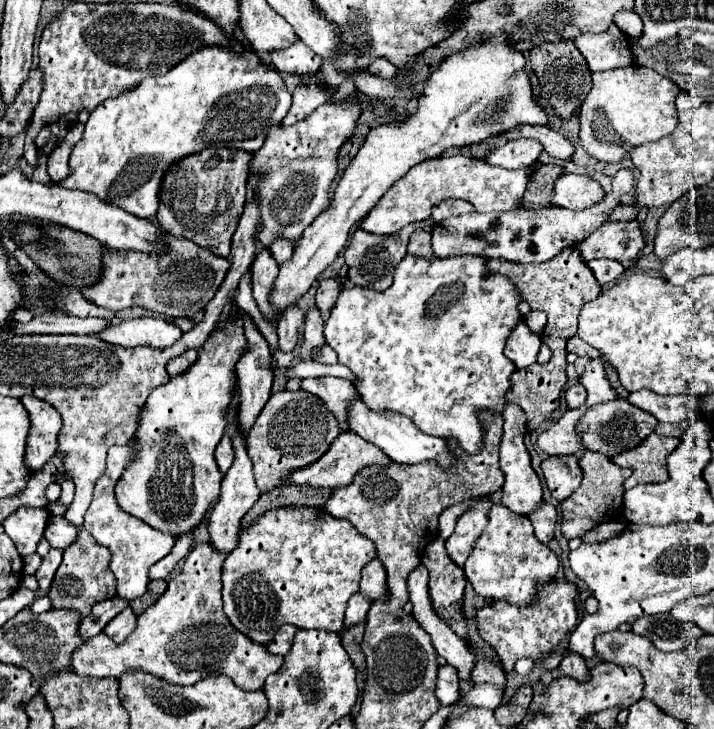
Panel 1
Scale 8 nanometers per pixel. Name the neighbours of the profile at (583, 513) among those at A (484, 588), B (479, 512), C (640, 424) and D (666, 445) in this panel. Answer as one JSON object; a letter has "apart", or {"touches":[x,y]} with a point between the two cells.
{"A":"apart","B":"apart","C":{"touches":[600,452]},"D":{"touches":[622,467]}}

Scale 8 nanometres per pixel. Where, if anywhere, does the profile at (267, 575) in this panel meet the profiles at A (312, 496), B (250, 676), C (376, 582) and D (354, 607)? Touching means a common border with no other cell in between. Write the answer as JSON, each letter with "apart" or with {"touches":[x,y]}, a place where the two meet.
{"A":{"touches":[280,507]},"B":{"touches":[225,613]},"C":{"touches":[361,571]},"D":{"touches":[345,609]}}

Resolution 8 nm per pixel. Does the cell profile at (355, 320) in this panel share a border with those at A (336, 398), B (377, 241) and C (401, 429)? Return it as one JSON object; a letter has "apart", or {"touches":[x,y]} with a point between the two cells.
{"A":{"touches":[356,390]},"B":{"touches":[379,290]},"C":{"touches":[402,415]}}

